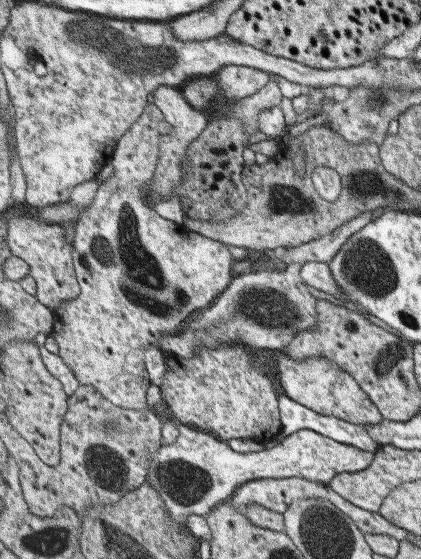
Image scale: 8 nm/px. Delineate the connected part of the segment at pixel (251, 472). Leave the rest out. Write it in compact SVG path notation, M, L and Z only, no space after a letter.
M179 422L177 424L179 437L172 445L163 445L159 452L154 454L152 465L150 466L148 483L152 484L161 492L169 508L170 515L178 523L187 522L189 515L205 517L214 507L222 502L229 501L235 494L237 487L244 483L256 479L285 479L285 478L303 478L307 481L323 483L328 485L334 478L342 473L357 473L364 471L371 466L376 456L374 452L367 452L364 449L357 448L353 445L341 444L340 441L333 440L321 433L303 429L290 434L284 442L281 442L273 448L264 449L263 451L251 452L251 454L239 454L233 452L225 442L203 434L203 431L191 430L190 427Z

